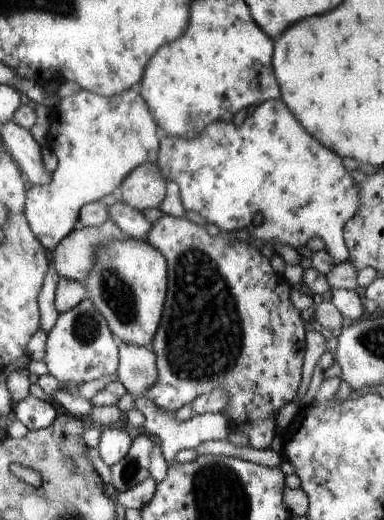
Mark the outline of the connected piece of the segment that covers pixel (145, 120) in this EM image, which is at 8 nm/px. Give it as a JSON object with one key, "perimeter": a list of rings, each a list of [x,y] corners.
{"perimeter":[[[129,88],[124,92],[111,97],[103,97],[96,93],[80,89],[72,96],[62,97],[60,104],[48,108],[51,112],[50,129],[47,145],[54,151],[57,158],[57,168],[52,174],[48,184],[44,186],[33,186],[25,192],[25,213],[28,226],[32,229],[34,236],[43,246],[48,256],[49,267],[38,293],[39,313],[41,314],[40,330],[46,333],[54,328],[59,312],[55,307],[56,287],[61,277],[53,265],[54,249],[75,228],[79,220],[79,210],[88,203],[99,201],[103,196],[114,192],[115,188],[129,175],[129,172],[141,164],[156,164],[159,149],[160,127],[156,124],[146,101],[141,97],[137,88]]]}

